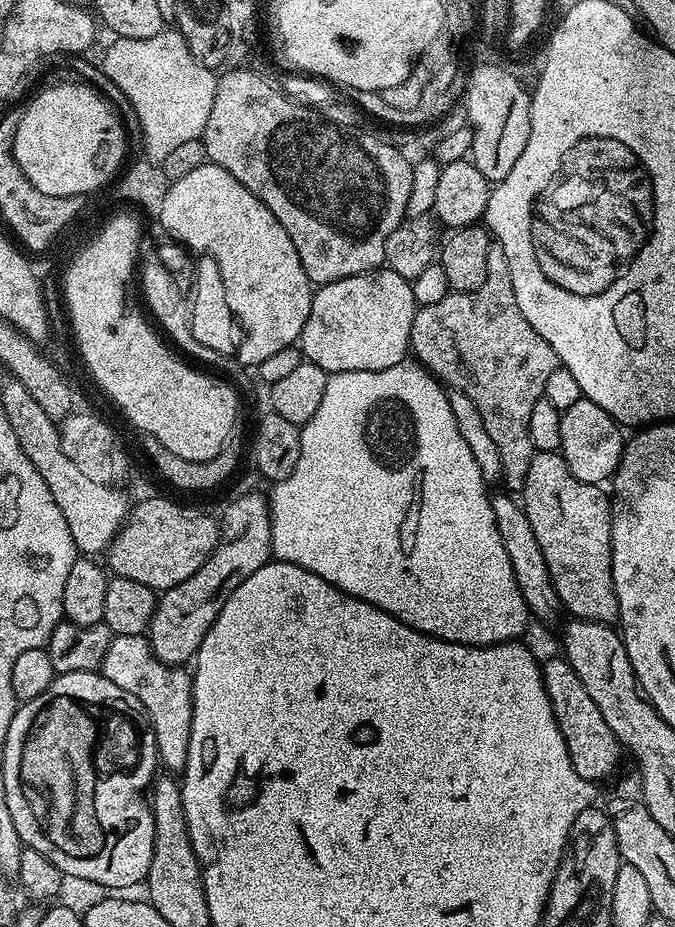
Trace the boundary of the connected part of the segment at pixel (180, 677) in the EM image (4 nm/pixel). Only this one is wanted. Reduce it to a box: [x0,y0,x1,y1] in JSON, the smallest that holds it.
[102,635,192,773]

